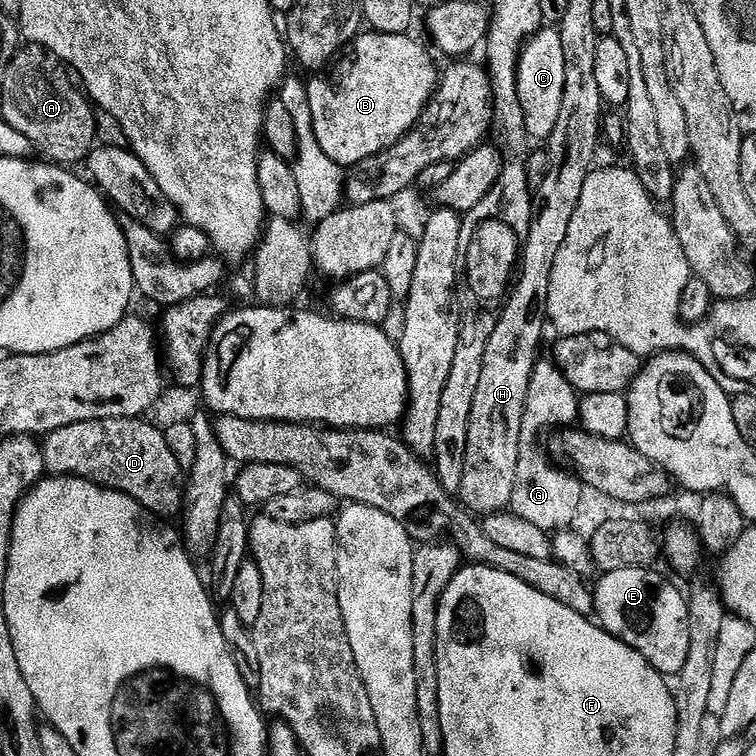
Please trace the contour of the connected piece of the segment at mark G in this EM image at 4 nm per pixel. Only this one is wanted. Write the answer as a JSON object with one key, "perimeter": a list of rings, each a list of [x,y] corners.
{"perimeter":[[[551,359],[537,360],[534,374],[530,378],[530,390],[526,390],[518,474],[514,474],[514,494],[510,510],[518,518],[538,526],[538,530],[549,534],[571,529],[575,525],[572,523],[580,512],[580,503],[584,500],[586,488],[580,483],[579,476],[553,461],[542,440],[540,444],[540,432],[551,433],[553,430],[567,429],[575,425],[579,418],[580,396],[576,388],[570,386],[570,382],[566,382],[564,372]]]}

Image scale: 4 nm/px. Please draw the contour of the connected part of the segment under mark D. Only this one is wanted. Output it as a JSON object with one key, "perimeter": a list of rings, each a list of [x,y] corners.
{"perimeter":[[[121,418],[118,420],[87,420],[62,426],[43,437],[44,471],[54,476],[77,476],[80,480],[89,480],[101,484],[103,488],[113,488],[124,492],[130,498],[164,522],[172,522],[184,511],[184,493],[186,491],[186,472],[178,466],[178,458],[170,454],[166,446],[164,428],[155,428],[147,424],[144,418]]]}

